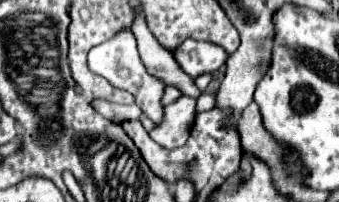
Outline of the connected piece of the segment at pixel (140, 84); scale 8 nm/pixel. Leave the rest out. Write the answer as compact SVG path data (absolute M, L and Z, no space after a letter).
M130 31L126 33L118 33L114 39L110 39L108 43L102 43L98 47L94 47L90 53L88 53L88 65L94 73L106 77L112 85L124 89L124 91L130 91L134 97L136 97L136 105L156 123L160 123L164 119L164 105L162 105L162 95L164 95L164 81L160 81L158 77L150 75L138 55L138 49L136 49L136 39Z

